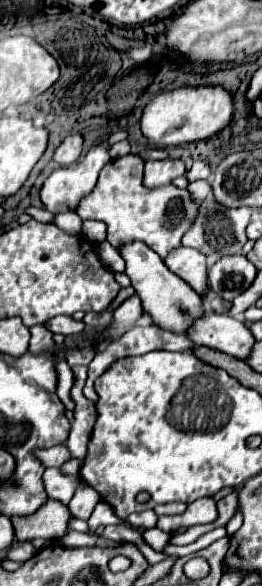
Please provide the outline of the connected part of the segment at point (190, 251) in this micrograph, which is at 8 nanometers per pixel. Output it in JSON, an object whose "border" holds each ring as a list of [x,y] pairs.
{"border":[[[178,248],[172,250],[164,262],[168,264],[168,268],[172,272],[176,272],[180,278],[188,280],[188,284],[192,284],[192,288],[196,288],[196,292],[206,294],[210,290],[210,282],[208,282],[208,266],[206,266],[206,256],[194,248]]]}

